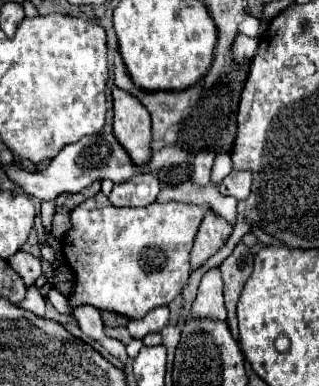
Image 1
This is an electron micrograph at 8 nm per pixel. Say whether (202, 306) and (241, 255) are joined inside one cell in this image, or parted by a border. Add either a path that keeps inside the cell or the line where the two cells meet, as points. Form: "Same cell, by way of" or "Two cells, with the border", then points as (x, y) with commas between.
Two cells, with the border (218, 268), (222, 275), (222, 282), (224, 283), (224, 304), (227, 310), (226, 321)

